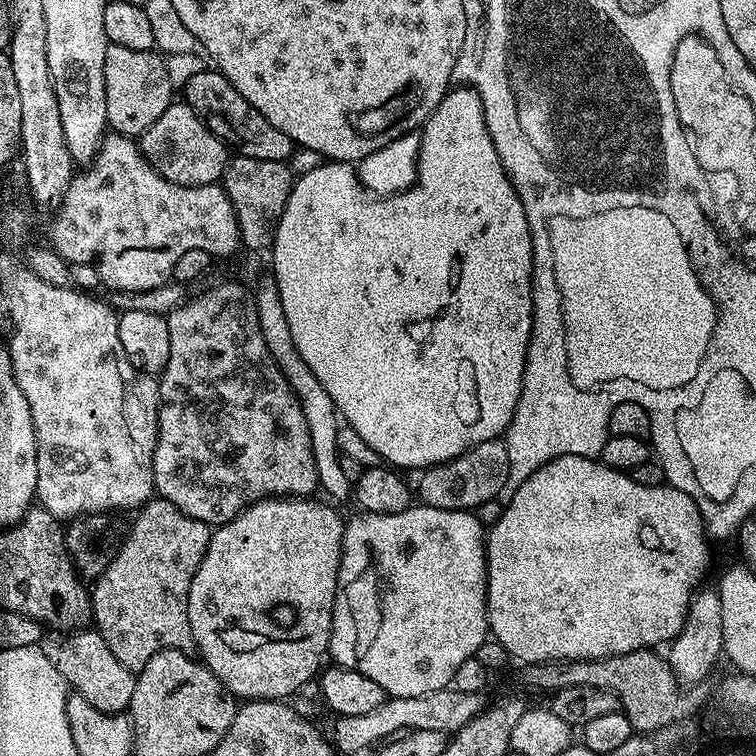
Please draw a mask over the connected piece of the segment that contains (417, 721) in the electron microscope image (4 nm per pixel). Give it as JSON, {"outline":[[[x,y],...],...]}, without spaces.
{"outline":[[[451,686],[434,690],[434,694],[418,694],[418,698],[394,696],[385,699],[384,704],[378,706],[378,710],[372,710],[370,714],[339,717],[332,732],[330,731],[330,739],[337,753],[344,754],[344,752],[360,752],[368,747],[371,749],[405,730],[429,734],[444,734],[440,732],[455,734],[458,730],[462,730],[462,726],[466,726],[466,722],[470,722],[477,714],[484,711],[486,707],[484,698],[486,698],[484,692],[466,694]]]}

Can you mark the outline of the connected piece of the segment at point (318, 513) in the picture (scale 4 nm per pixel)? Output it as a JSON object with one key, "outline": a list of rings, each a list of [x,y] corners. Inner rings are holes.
{"outline":[[[290,496],[287,498],[269,498],[259,500],[234,517],[230,522],[219,525],[213,531],[206,554],[194,574],[194,582],[190,582],[190,594],[188,595],[188,617],[190,618],[190,630],[192,642],[199,659],[216,675],[237,698],[250,700],[284,700],[292,698],[303,684],[308,684],[317,679],[321,671],[320,659],[329,655],[328,643],[332,633],[332,611],[334,610],[334,598],[336,597],[338,574],[340,573],[340,559],[344,550],[344,526],[345,517],[340,517],[335,512],[331,503],[323,499],[305,498],[303,496]]]}

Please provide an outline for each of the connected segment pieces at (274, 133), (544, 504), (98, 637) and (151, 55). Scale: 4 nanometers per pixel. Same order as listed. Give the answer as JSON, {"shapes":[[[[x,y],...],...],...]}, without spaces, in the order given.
{"shapes":[[[[209,70],[209,72],[196,72],[184,84],[183,103],[191,106],[199,114],[204,125],[207,126],[218,139],[223,140],[229,146],[240,143],[239,155],[250,158],[262,158],[263,160],[291,161],[294,145],[292,140],[278,126],[270,126],[266,118],[230,82],[221,72]]],[[[590,456],[554,458],[534,470],[534,474],[518,486],[514,498],[504,504],[502,518],[487,529],[488,631],[491,639],[502,642],[509,657],[513,661],[520,660],[521,665],[537,664],[543,660],[601,660],[618,654],[652,650],[660,646],[656,644],[667,645],[682,630],[688,604],[701,587],[700,579],[708,572],[708,544],[710,540],[704,521],[700,519],[700,511],[690,494],[682,494],[682,490],[671,486],[638,486],[629,473],[620,472]]],[[[76,630],[63,639],[60,653],[55,653],[54,659],[69,689],[75,695],[86,698],[86,702],[90,702],[94,710],[127,713],[130,698],[134,698],[136,673],[122,666],[118,658],[114,658],[110,646],[106,646],[106,638],[102,638],[102,634],[95,630]]],[[[109,44],[106,50],[106,118],[113,133],[139,138],[168,107],[174,103],[172,76],[159,51],[126,50],[126,46]]]]}

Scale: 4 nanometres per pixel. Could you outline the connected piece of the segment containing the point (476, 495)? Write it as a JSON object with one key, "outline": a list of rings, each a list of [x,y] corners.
{"outline":[[[500,438],[478,442],[478,446],[458,454],[458,458],[450,458],[446,462],[435,464],[433,468],[423,469],[419,473],[418,500],[421,505],[438,510],[479,510],[486,502],[499,497],[509,474],[510,454],[507,443]]]}

